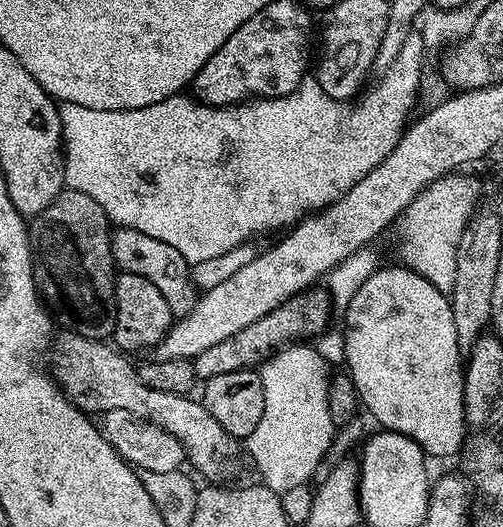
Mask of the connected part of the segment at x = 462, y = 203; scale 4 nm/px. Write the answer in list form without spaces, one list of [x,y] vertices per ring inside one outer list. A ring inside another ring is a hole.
[[[449,174],[427,184],[398,217],[403,263],[445,294],[451,293],[454,286],[456,251],[462,230],[466,230],[468,221],[476,215],[476,203],[480,200],[479,182],[472,176],[460,175],[464,174]]]

